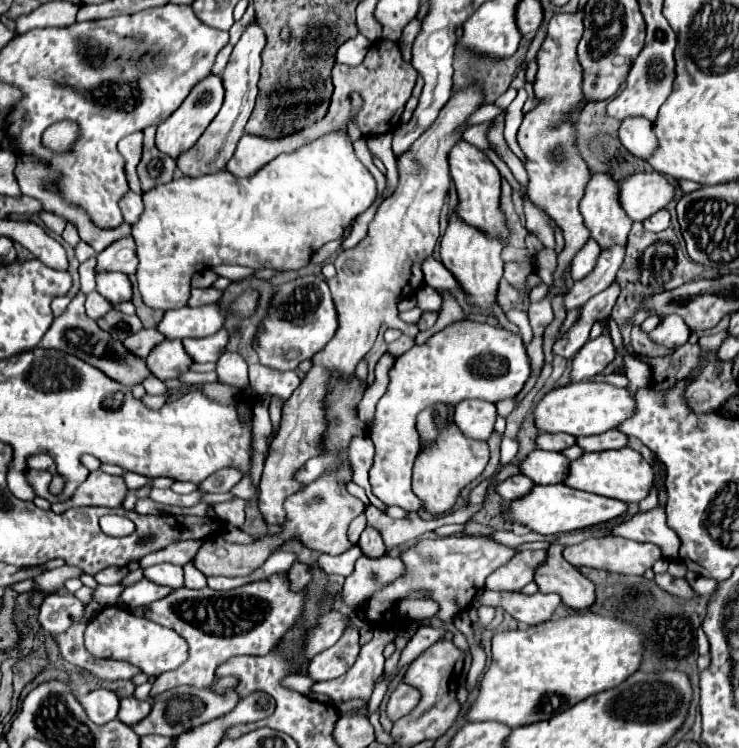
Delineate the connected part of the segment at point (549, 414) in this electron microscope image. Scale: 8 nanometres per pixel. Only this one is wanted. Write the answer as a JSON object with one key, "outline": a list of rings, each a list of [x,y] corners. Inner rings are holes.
{"outline":[[[570,382],[550,390],[534,408],[534,424],[544,432],[564,432],[572,436],[592,436],[616,428],[634,414],[634,398],[626,388],[616,388],[602,382]]]}

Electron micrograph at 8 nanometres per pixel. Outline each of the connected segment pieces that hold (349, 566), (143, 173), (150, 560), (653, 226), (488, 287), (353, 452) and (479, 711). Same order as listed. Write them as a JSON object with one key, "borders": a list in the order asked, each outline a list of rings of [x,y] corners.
{"borders":[[[[352,546],[346,552],[342,552],[340,556],[322,554],[318,562],[320,562],[320,568],[324,568],[324,572],[328,572],[328,574],[340,574],[340,576],[346,578],[354,570],[354,562],[360,556],[362,556],[362,550],[358,546]]],[[[148,126],[144,130],[144,154],[138,164],[138,178],[142,192],[148,192],[160,184],[170,182],[176,168],[174,158],[166,156],[154,146],[154,134],[156,134],[156,126]]],[[[180,540],[174,544],[168,544],[166,548],[156,552],[150,552],[140,560],[142,568],[148,568],[162,562],[172,562],[184,566],[188,560],[192,560],[202,546],[202,540]]],[[[662,208],[658,214],[646,218],[642,224],[644,224],[646,230],[650,230],[650,232],[662,232],[662,230],[666,230],[666,228],[670,226],[670,214],[668,214],[666,208]]],[[[452,214],[450,224],[446,228],[446,234],[440,242],[440,260],[442,264],[452,272],[454,278],[458,278],[460,288],[464,290],[464,294],[468,296],[468,304],[474,308],[480,308],[488,314],[494,314],[504,329],[516,333],[516,325],[508,322],[502,308],[496,304],[496,294],[498,294],[498,284],[502,280],[502,244],[498,240],[490,240],[486,238],[480,230],[464,224],[462,220],[456,218],[456,214]]],[[[368,434],[358,436],[358,438],[350,444],[350,466],[352,466],[352,472],[354,472],[352,480],[366,490],[366,496],[368,496],[370,504],[374,504],[382,514],[386,514],[386,508],[388,508],[388,506],[384,506],[384,504],[370,492],[368,473],[370,468],[372,468],[374,455],[375,447]]],[[[594,612],[584,614],[570,614],[558,620],[548,620],[526,630],[510,630],[498,632],[492,638],[492,660],[488,670],[482,674],[478,682],[478,696],[472,702],[470,710],[466,712],[466,722],[480,722],[480,720],[496,720],[510,728],[528,726],[534,722],[550,720],[556,714],[572,708],[580,700],[616,688],[624,682],[630,674],[634,674],[642,662],[642,634],[616,618],[600,616]]]]}

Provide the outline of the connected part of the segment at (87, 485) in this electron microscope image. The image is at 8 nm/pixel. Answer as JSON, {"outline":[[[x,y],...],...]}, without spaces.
{"outline":[[[101,470],[88,474],[86,482],[82,482],[72,498],[64,502],[52,504],[54,512],[66,512],[68,508],[76,506],[106,506],[106,508],[120,508],[128,488],[123,477],[109,475]]]}

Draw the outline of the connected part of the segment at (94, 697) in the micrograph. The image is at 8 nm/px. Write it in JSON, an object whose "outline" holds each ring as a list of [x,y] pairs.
{"outline":[[[98,688],[80,696],[80,704],[94,724],[106,724],[118,714],[118,696],[110,690]]]}

